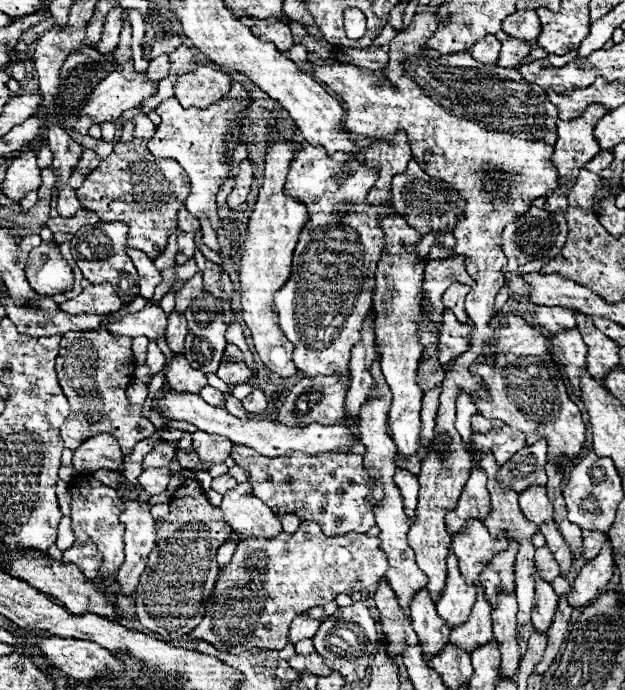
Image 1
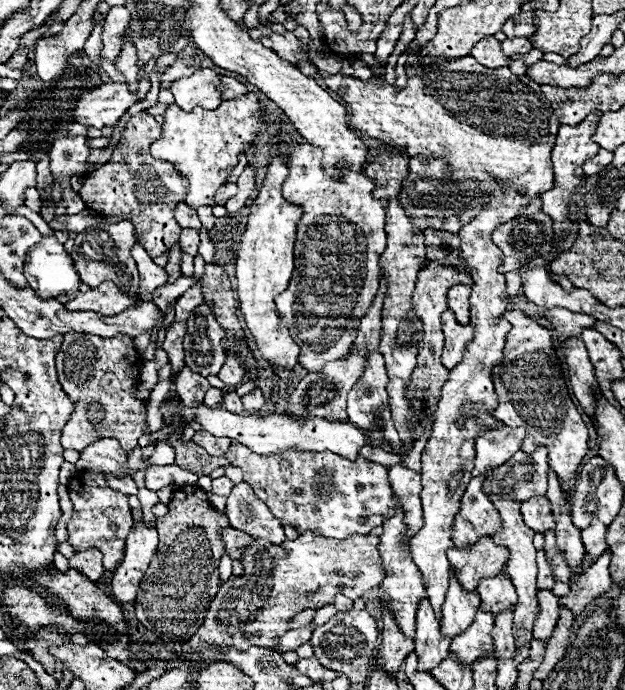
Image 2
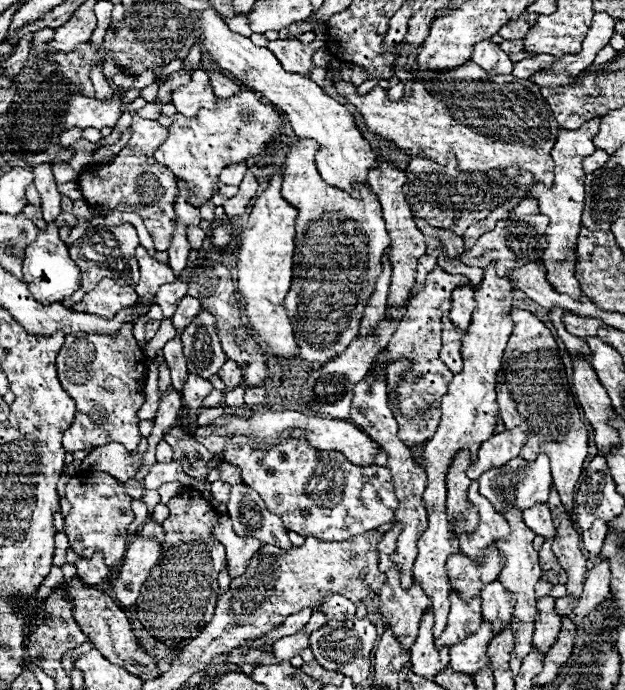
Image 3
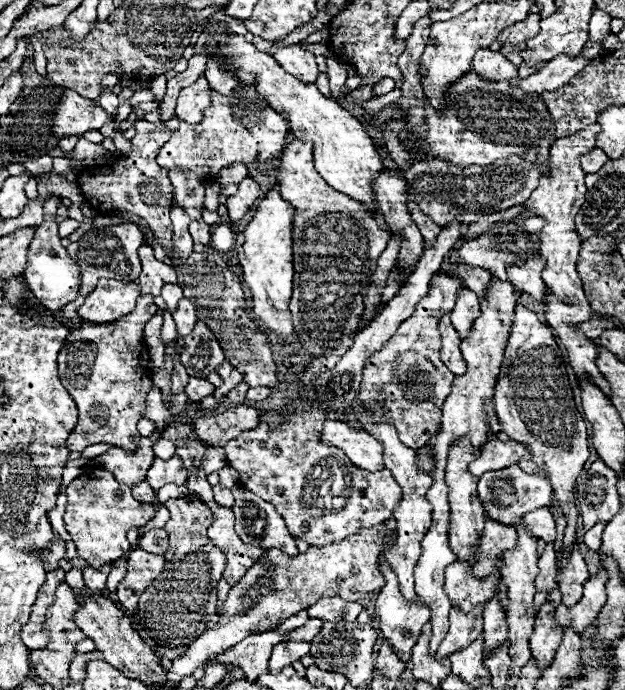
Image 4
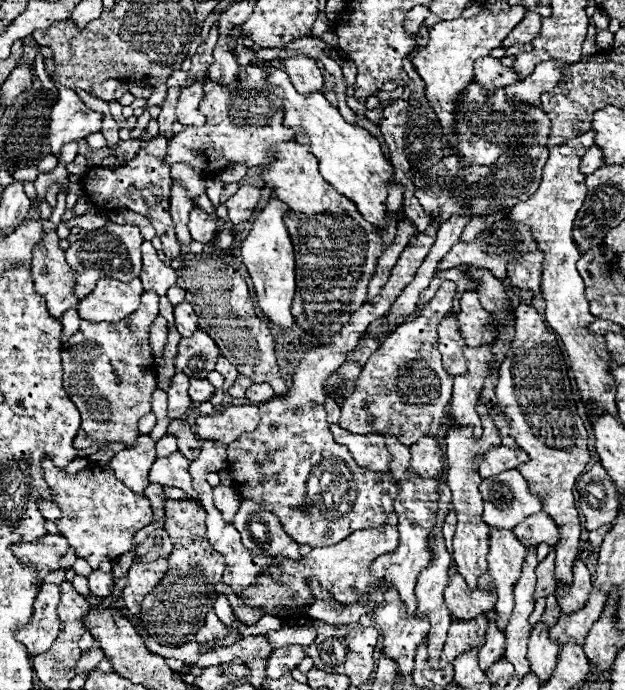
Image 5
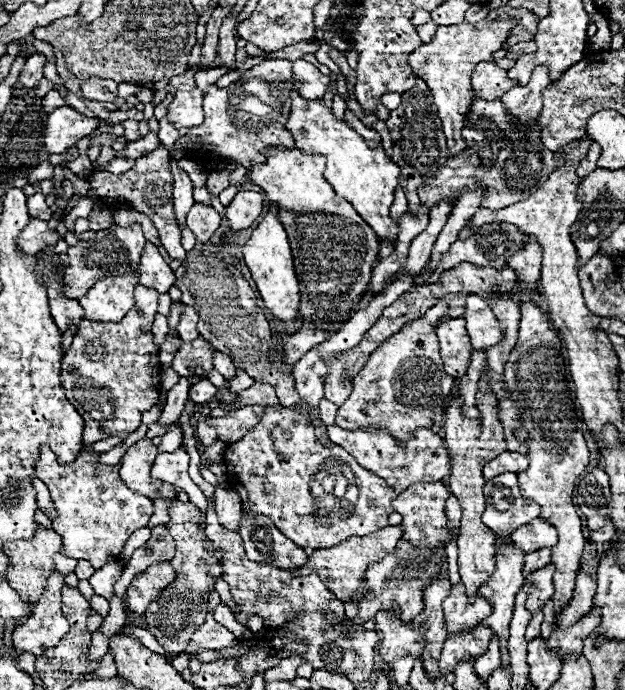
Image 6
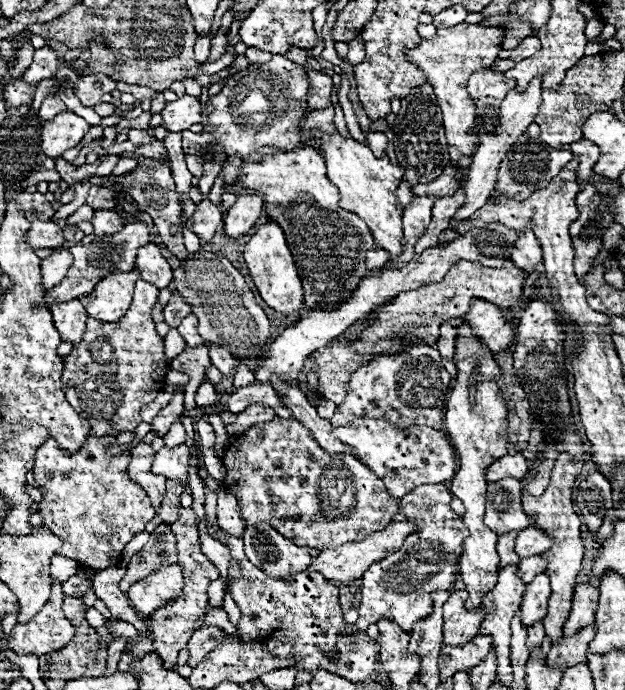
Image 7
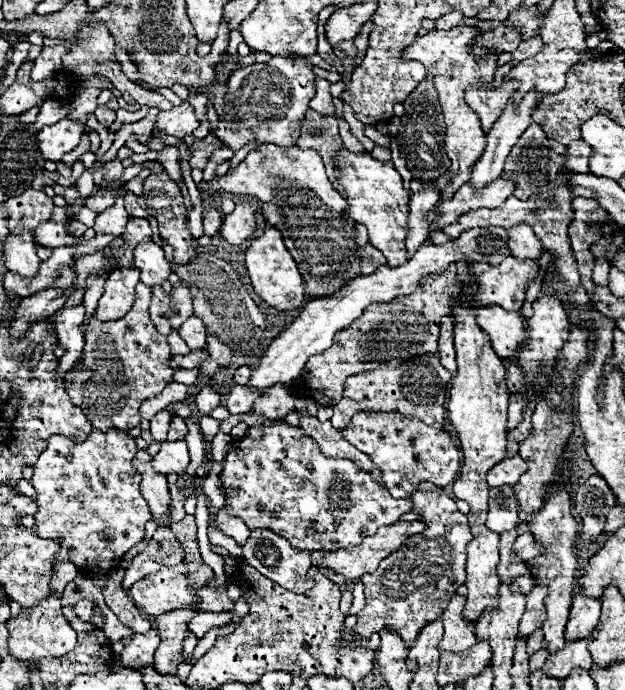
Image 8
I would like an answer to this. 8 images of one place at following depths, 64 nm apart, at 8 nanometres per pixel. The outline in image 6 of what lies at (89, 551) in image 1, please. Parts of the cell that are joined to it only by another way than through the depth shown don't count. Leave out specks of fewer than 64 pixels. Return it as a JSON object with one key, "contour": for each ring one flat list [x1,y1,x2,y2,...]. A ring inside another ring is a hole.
{"contour":[[108,562,102,568,98,568,92,574,92,578,90,578,90,584,92,584,96,596,102,596,106,600,112,600,112,596,114,596,114,584,122,576,122,570,124,568,118,562]]}

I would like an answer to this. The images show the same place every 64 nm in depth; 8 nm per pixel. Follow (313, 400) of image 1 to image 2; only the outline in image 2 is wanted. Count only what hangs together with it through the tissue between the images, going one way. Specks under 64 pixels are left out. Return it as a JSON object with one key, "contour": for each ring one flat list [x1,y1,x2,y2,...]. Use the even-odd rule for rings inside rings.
{"contour":[[350,348,346,360,336,360,326,364,320,372,310,372,306,378,300,380,298,388,288,400,288,414,298,418,326,418,326,420,346,420,346,396,352,390,352,384,360,378,366,368,368,348]]}

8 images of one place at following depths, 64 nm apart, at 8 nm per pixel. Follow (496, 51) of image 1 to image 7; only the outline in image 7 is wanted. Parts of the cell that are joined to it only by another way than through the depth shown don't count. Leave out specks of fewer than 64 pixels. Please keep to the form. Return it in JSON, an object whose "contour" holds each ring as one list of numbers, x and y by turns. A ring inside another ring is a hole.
{"contour":[[480,70,470,76,468,80,468,96,476,104,478,112,484,114,486,108,498,110,504,96,516,86,516,80,506,78,504,74,498,74,494,70]]}

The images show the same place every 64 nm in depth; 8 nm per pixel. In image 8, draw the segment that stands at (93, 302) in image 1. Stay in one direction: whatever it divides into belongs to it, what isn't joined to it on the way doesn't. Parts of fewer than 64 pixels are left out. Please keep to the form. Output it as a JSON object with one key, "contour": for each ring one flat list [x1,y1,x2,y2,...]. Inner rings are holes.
{"contour":[[132,266,112,270,106,280,104,294,98,300,96,318,102,322,110,322,126,316,136,300,138,282,140,282,140,272,136,272,136,268]]}

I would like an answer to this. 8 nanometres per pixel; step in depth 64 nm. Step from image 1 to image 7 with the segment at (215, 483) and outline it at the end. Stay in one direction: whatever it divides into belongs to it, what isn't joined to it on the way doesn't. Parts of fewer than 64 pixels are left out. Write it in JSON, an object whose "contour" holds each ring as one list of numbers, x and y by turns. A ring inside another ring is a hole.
{"contour":[[222,486,218,492,218,526,228,532,230,536,240,536,244,538,244,520,238,514,238,506,236,506,236,498,232,494,226,492,226,488]]}

